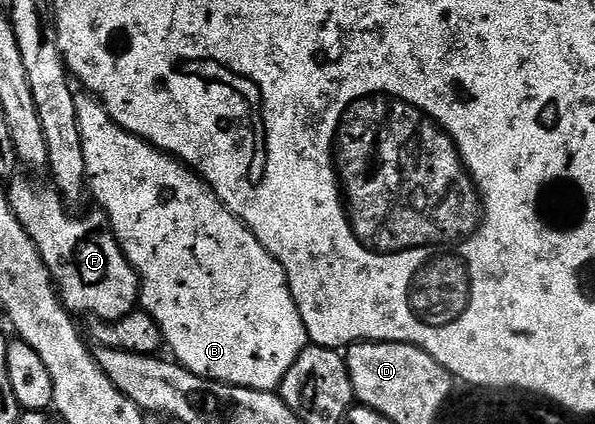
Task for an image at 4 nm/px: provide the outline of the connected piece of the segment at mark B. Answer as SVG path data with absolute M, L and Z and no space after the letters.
M78 94L75 95L74 101L78 133L80 142L84 146L84 166L89 195L94 195L94 200L98 203L95 205L105 212L109 231L113 232L114 237L118 239L118 244L128 258L128 262L138 271L141 311L153 318L156 326L160 326L162 339L168 352L170 348L169 355L183 368L206 380L217 380L220 384L231 384L234 388L251 388L261 392L281 389L284 374L288 374L292 362L296 362L296 358L300 358L302 351L310 344L310 336L306 333L304 318L300 318L300 310L292 298L292 290L288 286L284 266L276 262L276 258L250 233L249 228L228 211L222 204L222 199L197 172L187 168L185 164L175 160L166 152L159 152L146 140L134 136L131 132L125 132L108 114L106 105L93 95Z

